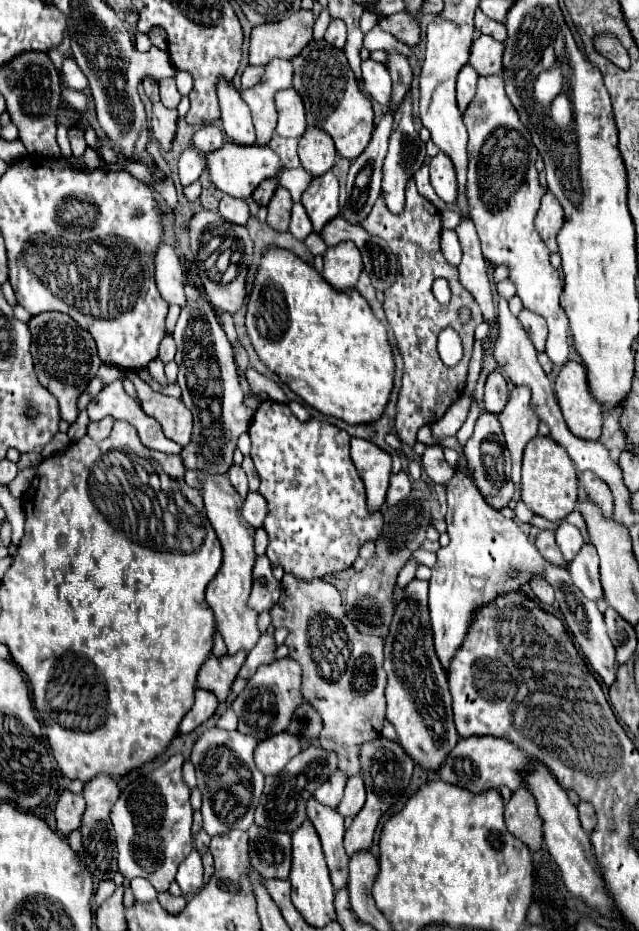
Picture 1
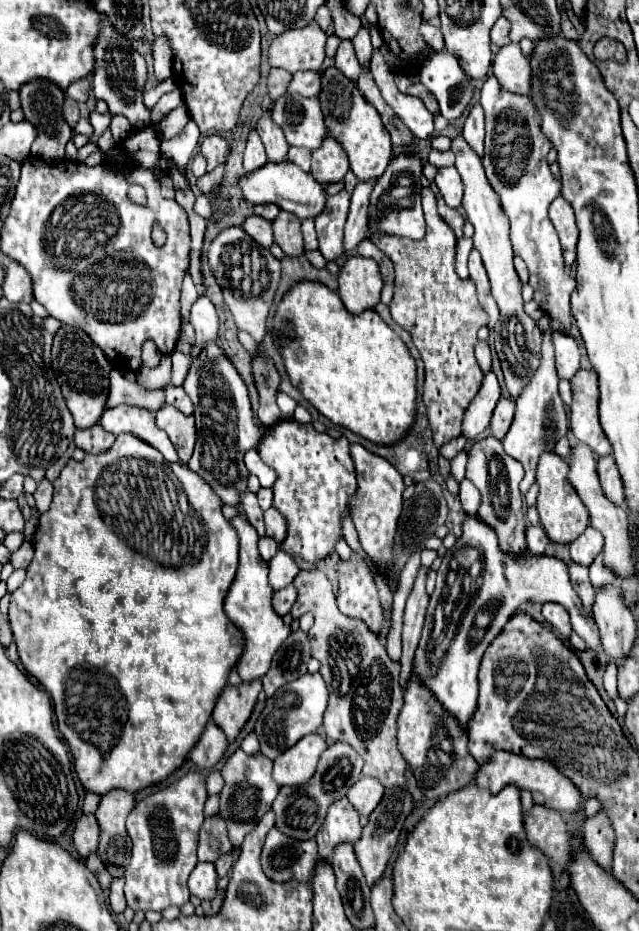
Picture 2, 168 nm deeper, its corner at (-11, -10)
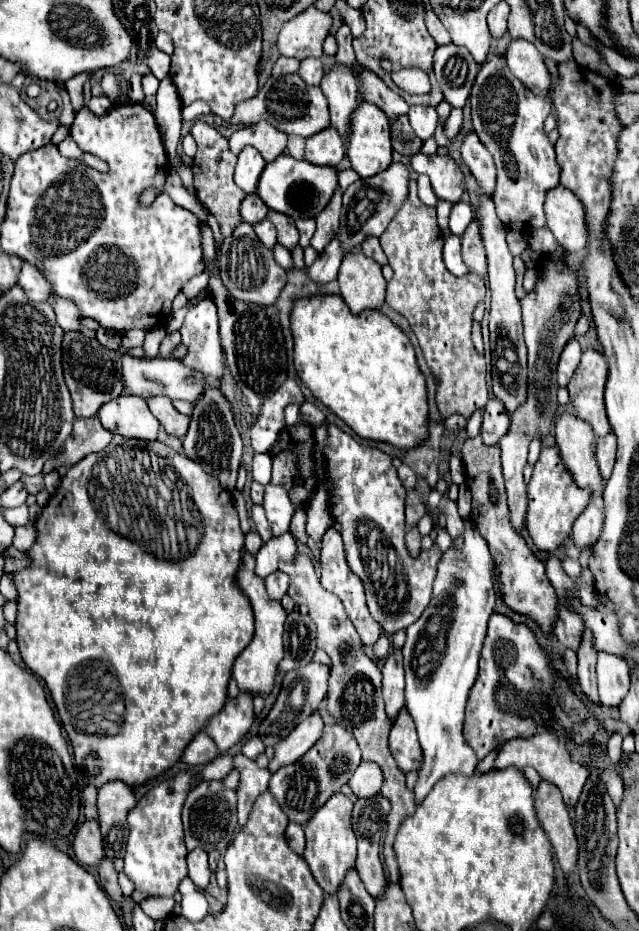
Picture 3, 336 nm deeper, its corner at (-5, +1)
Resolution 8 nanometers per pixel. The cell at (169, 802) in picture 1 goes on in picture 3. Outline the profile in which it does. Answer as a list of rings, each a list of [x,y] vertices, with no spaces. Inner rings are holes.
[[[180,772],[172,780],[152,788],[134,810],[128,812],[130,838],[124,856],[124,872],[136,884],[136,890],[144,890],[150,896],[174,896],[180,882],[186,878],[186,844],[182,834],[182,804],[190,792],[192,774]]]

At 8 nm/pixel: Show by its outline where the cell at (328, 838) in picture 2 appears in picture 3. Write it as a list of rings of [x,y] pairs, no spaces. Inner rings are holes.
[[[338,792],[328,798],[328,802],[304,824],[306,830],[306,850],[304,860],[310,866],[314,880],[326,894],[336,894],[344,882],[348,870],[356,868],[356,836],[352,832],[352,802],[346,794]]]

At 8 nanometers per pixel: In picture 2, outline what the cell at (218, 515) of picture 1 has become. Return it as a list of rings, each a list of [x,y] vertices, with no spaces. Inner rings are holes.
[[[242,513],[232,517],[230,525],[236,529],[240,537],[240,565],[238,565],[236,579],[226,595],[224,613],[240,629],[244,637],[244,651],[236,663],[236,669],[242,681],[252,681],[252,679],[260,679],[268,671],[270,659],[276,653],[276,649],[282,645],[282,641],[290,635],[290,627],[286,627],[282,623],[282,617],[278,617],[272,609],[270,599],[274,589],[268,581],[268,563],[258,555],[258,539],[260,539],[258,531],[250,527],[250,521]]]

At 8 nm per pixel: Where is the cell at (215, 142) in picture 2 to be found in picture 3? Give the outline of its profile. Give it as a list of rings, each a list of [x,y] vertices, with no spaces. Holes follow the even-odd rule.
[[[202,120],[194,122],[190,134],[194,136],[198,144],[198,152],[192,162],[192,172],[194,172],[194,188],[200,204],[216,218],[220,224],[222,236],[230,236],[234,228],[242,222],[240,218],[240,204],[244,200],[244,192],[234,184],[234,166],[236,166],[236,154],[230,152],[228,138],[224,138],[212,124],[206,124]]]

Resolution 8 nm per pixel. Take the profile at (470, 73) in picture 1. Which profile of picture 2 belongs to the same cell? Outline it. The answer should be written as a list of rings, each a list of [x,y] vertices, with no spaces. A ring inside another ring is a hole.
[[[476,103],[464,123],[464,139],[468,145],[482,157],[484,155],[484,111],[480,103]]]

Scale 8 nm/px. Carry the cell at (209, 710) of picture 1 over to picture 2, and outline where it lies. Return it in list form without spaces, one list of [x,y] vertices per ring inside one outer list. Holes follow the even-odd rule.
[[[210,719],[198,743],[190,751],[190,759],[198,767],[212,767],[214,763],[220,761],[222,753],[226,751],[226,745],[228,745],[226,735],[222,735],[222,731],[218,731],[218,725]]]

